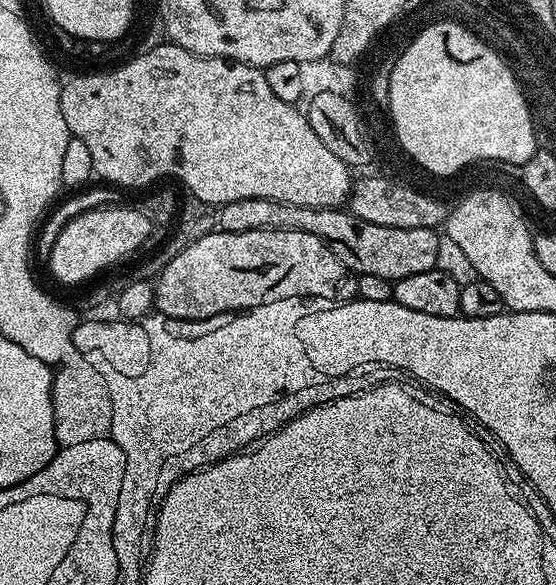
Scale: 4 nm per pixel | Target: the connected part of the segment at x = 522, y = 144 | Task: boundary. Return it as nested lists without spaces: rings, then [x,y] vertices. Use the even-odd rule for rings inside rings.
[[[434,22],[431,26],[422,26],[415,39],[399,55],[391,72],[388,110],[390,110],[391,120],[394,121],[396,142],[405,143],[405,147],[413,155],[417,155],[423,163],[427,164],[428,173],[432,176],[454,174],[461,168],[462,162],[478,162],[481,158],[491,158],[494,162],[506,162],[505,164],[519,164],[528,161],[535,152],[535,146],[530,142],[530,124],[533,122],[531,114],[524,112],[522,98],[514,91],[514,81],[505,74],[504,63],[498,62],[495,54],[490,54],[488,48],[482,47],[478,34],[473,29],[465,30],[454,22]]]

